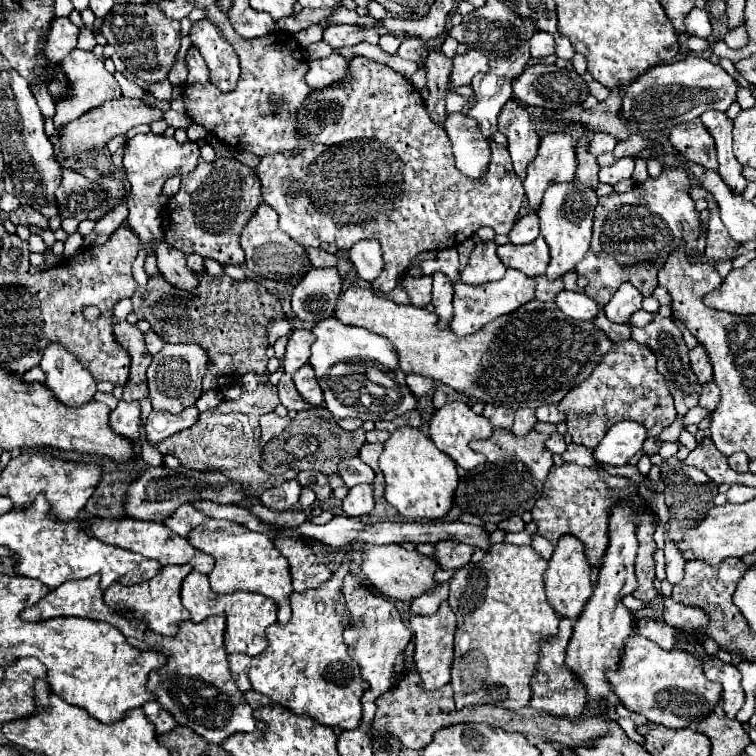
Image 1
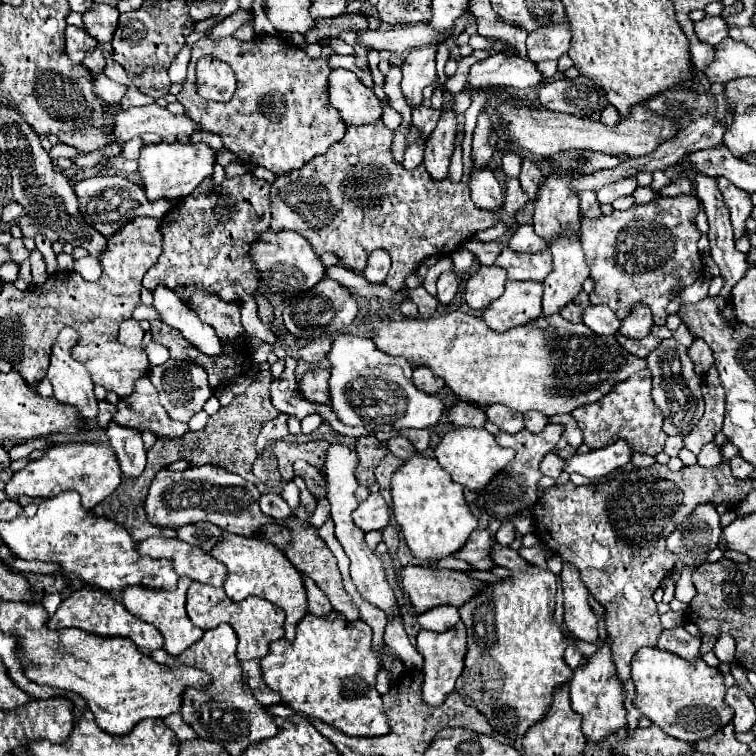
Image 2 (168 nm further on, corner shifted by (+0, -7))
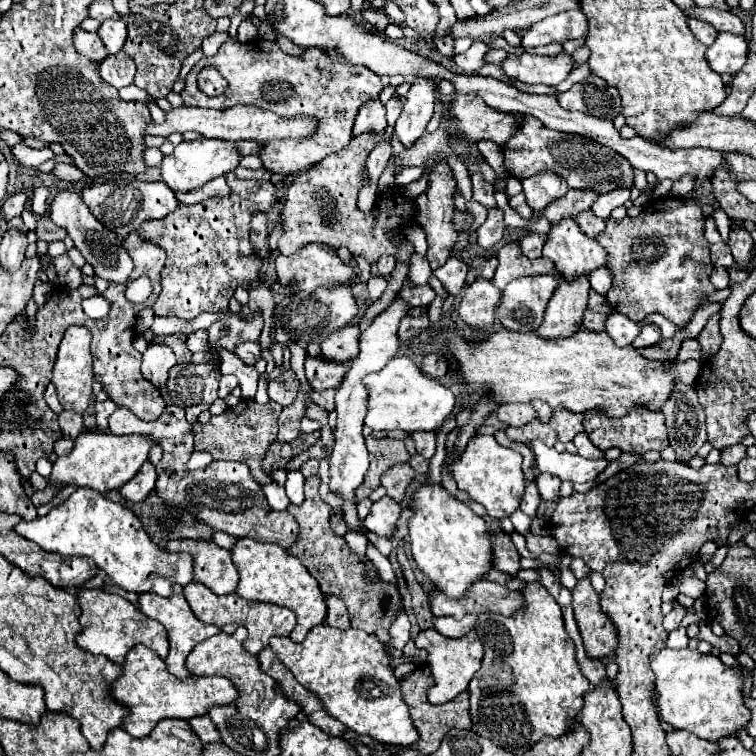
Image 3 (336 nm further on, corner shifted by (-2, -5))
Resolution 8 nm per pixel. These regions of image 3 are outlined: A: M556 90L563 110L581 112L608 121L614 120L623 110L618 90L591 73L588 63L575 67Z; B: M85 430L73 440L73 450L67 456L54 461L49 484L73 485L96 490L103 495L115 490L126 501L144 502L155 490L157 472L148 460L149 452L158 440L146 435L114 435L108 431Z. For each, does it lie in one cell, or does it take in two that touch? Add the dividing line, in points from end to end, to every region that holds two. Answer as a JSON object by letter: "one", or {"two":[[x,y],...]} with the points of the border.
{"A":{"two":[[591,73],[584,81],[577,82],[569,89],[557,93]]},"B":{"two":[[147,458],[137,472],[116,490]]}}

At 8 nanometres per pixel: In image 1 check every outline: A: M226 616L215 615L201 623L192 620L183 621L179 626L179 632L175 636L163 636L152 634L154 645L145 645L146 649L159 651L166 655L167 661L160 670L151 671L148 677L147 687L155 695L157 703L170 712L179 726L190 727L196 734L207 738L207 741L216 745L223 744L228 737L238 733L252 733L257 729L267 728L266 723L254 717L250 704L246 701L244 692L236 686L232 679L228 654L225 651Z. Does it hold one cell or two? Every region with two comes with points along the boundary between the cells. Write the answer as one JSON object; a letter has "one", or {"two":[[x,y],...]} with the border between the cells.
{"A":"one"}

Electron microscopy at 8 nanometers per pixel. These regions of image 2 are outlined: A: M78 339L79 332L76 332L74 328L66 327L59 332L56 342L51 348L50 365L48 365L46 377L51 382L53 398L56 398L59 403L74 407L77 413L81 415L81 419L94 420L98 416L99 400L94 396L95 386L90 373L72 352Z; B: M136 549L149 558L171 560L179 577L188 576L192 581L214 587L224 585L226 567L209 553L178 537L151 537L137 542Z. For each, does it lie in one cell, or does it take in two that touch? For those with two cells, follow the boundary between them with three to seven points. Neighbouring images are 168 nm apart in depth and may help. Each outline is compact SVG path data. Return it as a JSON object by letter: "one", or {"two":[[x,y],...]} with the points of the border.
{"A":"one","B":"one"}

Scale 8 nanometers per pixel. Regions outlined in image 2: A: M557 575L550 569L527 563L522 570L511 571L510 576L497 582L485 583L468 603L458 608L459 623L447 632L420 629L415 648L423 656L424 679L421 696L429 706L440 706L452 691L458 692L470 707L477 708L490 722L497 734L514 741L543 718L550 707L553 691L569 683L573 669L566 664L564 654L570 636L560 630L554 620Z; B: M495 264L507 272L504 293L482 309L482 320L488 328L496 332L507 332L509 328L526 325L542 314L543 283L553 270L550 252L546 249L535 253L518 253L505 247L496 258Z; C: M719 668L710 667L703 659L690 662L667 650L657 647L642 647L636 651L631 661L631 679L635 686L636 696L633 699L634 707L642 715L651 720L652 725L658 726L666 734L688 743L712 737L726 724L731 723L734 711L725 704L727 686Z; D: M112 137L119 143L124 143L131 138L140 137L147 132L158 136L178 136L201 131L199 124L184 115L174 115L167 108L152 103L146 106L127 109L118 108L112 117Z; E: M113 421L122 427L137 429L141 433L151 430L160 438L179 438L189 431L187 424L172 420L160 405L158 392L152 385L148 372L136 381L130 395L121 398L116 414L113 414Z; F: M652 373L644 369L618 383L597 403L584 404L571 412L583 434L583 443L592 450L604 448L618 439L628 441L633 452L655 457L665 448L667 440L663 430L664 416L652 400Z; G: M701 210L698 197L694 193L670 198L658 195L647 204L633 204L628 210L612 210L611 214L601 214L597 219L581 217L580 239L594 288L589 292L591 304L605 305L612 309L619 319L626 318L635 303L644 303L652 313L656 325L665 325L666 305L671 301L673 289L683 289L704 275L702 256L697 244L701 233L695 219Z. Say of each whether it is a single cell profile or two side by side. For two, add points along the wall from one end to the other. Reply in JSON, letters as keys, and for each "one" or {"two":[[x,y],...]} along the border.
{"A":{"two":[[461,620],[466,632],[466,652],[463,658],[463,668],[455,681],[455,690]]},"B":{"two":[[507,279],[535,280],[542,283]]},"C":"one","D":"one","E":"one","F":"one","G":"one"}

